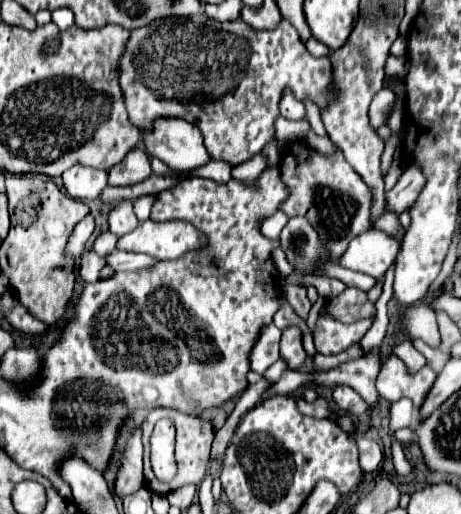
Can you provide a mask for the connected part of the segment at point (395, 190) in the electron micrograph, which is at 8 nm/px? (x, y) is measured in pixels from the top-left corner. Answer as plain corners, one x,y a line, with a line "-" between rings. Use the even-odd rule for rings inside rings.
410,163
402,173
402,177
398,179
398,183
390,191
386,191
388,213
396,215
404,213
416,201
416,195
420,193
422,187
424,187
424,177
420,169
414,163

